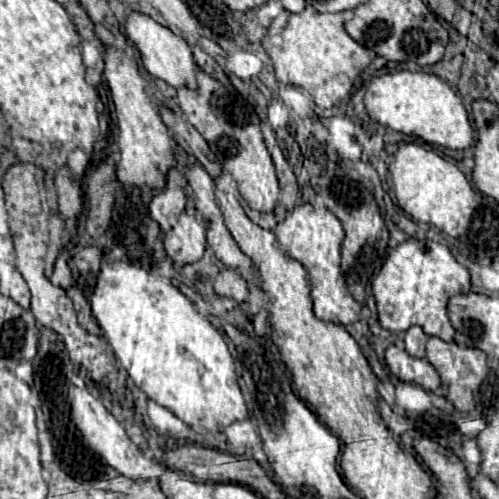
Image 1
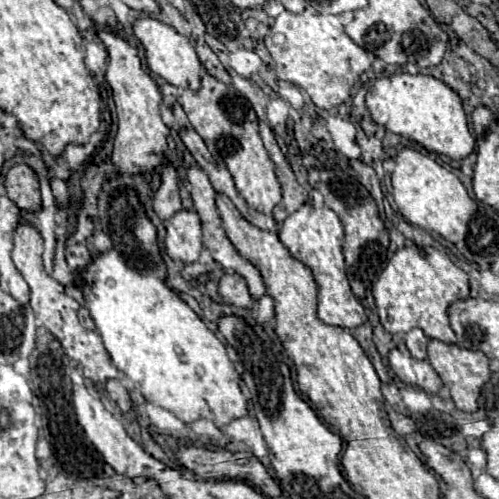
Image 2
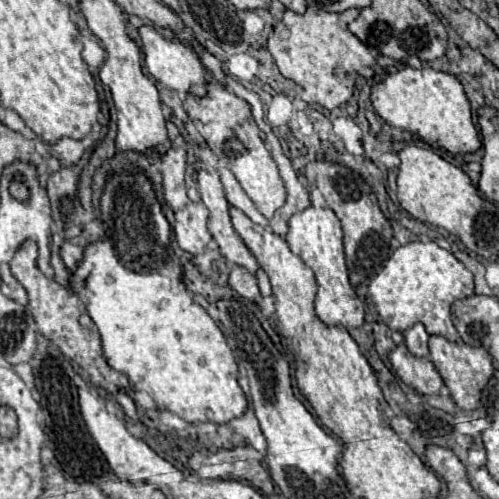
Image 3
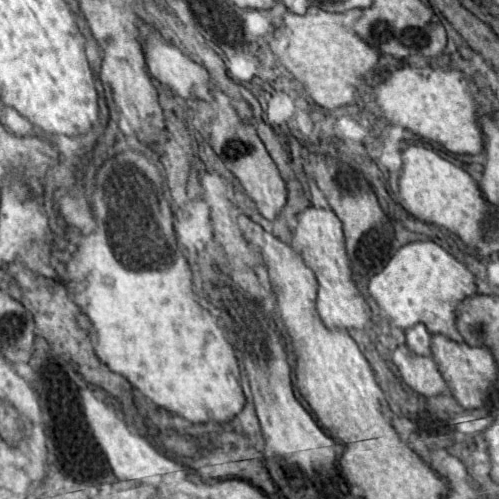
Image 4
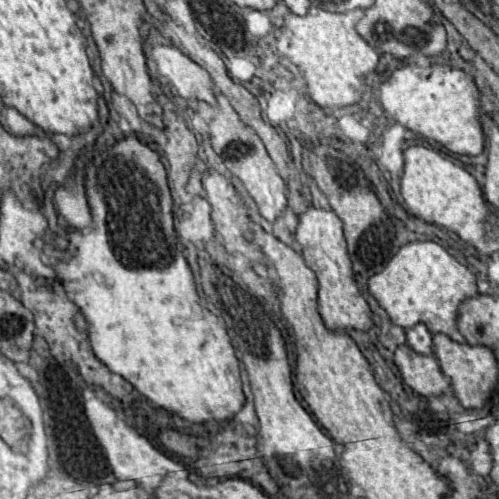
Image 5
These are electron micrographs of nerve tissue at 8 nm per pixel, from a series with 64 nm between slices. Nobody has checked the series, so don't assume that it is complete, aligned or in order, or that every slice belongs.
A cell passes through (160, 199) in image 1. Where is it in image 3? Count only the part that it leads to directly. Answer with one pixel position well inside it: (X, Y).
(174, 163)

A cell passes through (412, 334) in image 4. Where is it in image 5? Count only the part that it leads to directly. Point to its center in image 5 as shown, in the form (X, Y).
(421, 338)

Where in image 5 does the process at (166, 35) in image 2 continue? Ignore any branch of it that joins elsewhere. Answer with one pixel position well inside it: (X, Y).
(191, 81)

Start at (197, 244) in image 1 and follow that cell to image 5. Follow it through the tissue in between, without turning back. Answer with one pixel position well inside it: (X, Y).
(196, 224)

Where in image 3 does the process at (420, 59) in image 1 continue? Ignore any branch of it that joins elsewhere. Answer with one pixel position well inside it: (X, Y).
(398, 25)

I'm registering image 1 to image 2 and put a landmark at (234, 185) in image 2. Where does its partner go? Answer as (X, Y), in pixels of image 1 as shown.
(238, 185)

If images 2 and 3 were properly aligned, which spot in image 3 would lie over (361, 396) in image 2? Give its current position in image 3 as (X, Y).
(358, 396)

